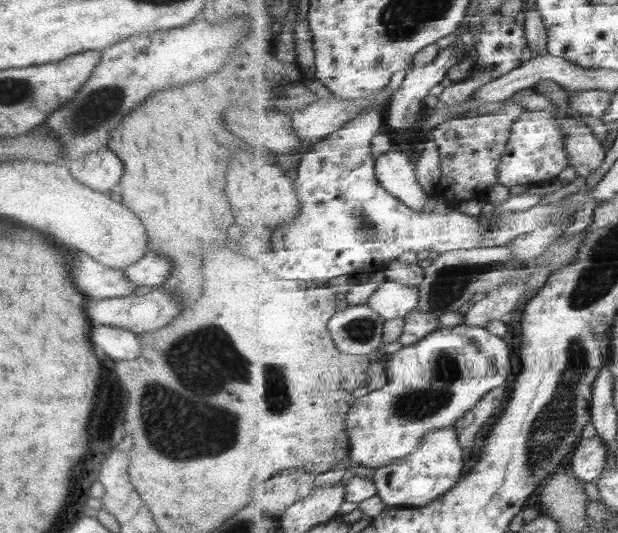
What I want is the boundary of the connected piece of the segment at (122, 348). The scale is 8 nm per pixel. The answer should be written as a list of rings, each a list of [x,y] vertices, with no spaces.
[[[92,325],[89,341],[98,346],[112,363],[119,360],[132,360],[141,354],[140,335],[111,326]]]

